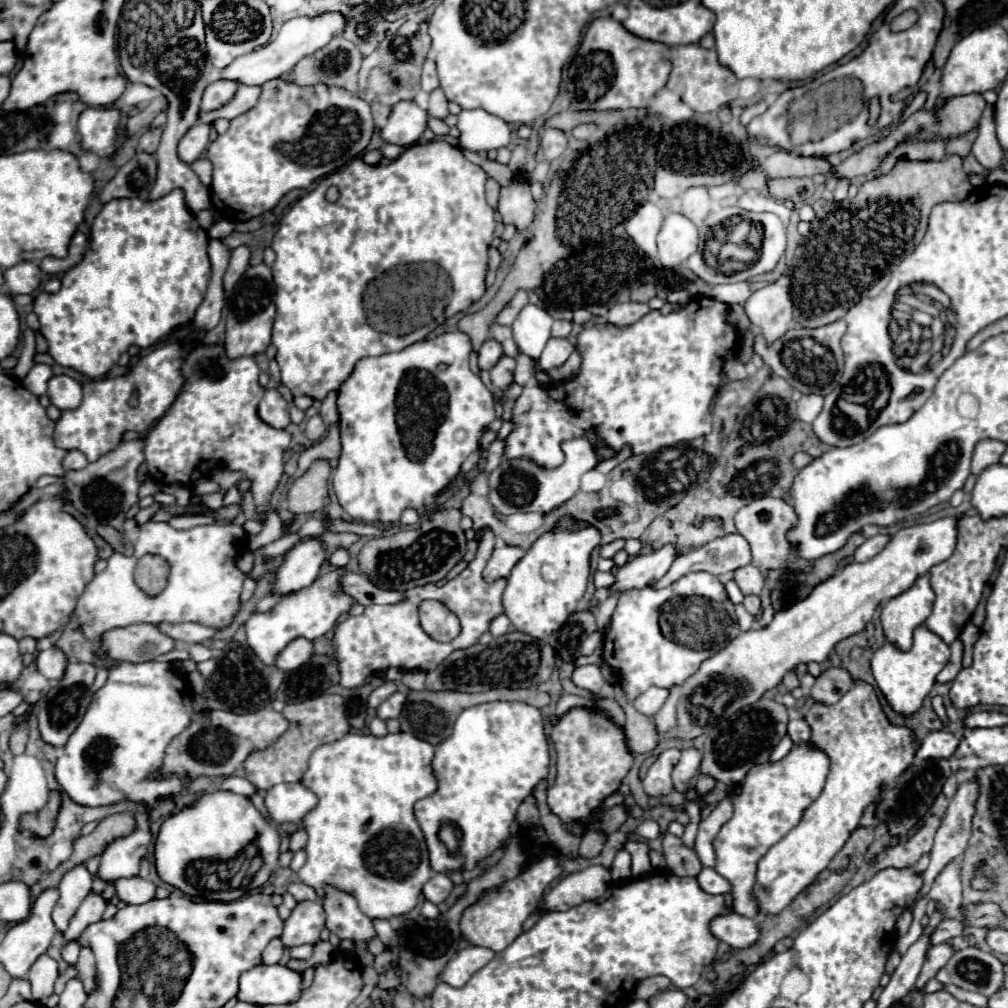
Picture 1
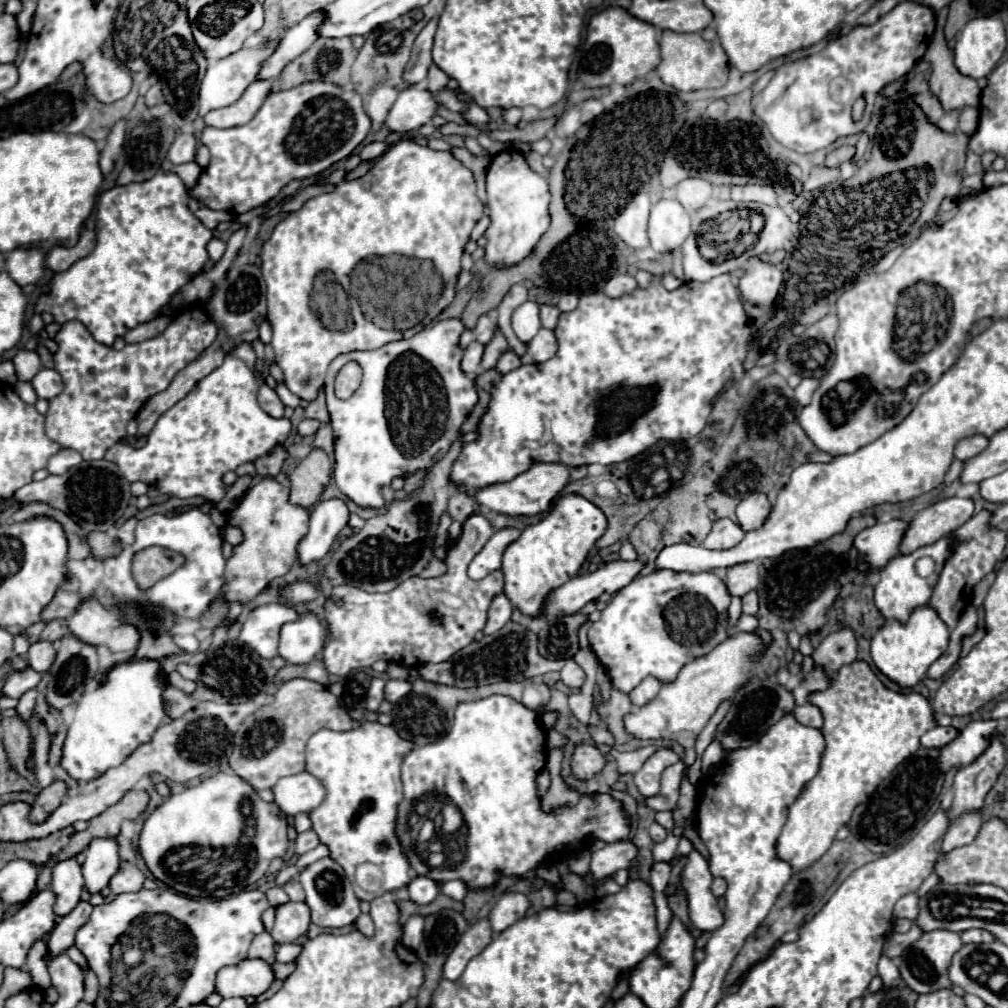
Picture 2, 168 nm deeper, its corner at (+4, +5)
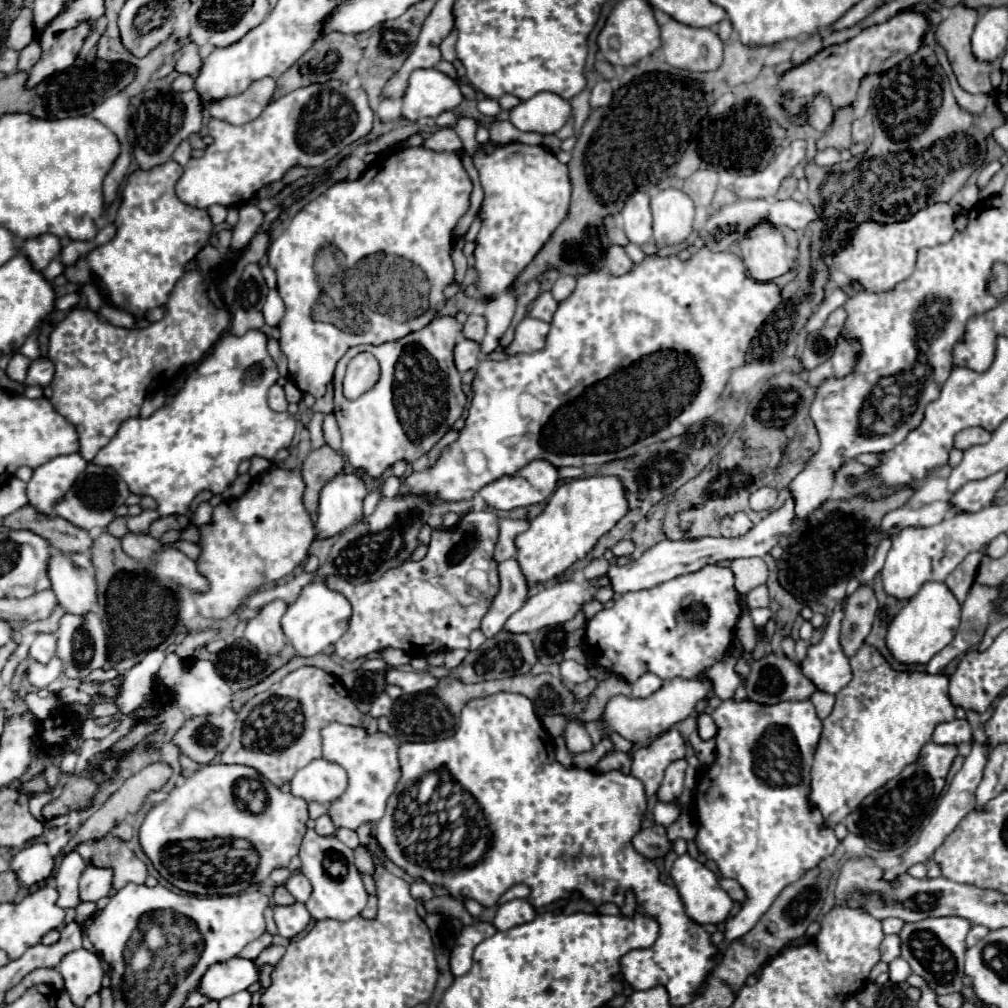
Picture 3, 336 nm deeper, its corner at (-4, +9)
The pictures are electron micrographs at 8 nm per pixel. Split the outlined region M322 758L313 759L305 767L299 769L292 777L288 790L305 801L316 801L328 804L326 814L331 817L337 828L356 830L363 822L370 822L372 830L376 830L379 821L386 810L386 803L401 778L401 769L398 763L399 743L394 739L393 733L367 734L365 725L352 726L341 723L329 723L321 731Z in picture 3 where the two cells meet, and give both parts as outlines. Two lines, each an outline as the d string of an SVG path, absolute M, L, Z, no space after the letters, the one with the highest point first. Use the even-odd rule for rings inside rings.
M329 723L321 731L322 758L333 761L345 769L349 786L341 797L329 802L326 814L331 817L337 828L356 830L363 822L370 822L376 830L386 810L386 803L401 778L398 763L399 743L393 733L367 734L365 725L352 726L341 723Z
M324 758L313 759L292 777L288 790L305 801L329 804L341 797L349 786L341 765Z

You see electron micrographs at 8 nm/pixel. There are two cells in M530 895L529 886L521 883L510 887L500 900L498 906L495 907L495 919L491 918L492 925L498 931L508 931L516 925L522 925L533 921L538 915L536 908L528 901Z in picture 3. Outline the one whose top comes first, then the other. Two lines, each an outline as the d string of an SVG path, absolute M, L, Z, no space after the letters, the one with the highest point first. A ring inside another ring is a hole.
M521 883L510 887L510 890L507 890L507 892L505 892L502 897L500 897L498 904L505 903L507 900L512 900L514 898L528 898L529 895L529 886Z
M514 898L498 904L493 911L497 911L495 919L490 920L498 931L508 931L516 925L533 921L538 915L535 910L536 908L529 903L528 898Z

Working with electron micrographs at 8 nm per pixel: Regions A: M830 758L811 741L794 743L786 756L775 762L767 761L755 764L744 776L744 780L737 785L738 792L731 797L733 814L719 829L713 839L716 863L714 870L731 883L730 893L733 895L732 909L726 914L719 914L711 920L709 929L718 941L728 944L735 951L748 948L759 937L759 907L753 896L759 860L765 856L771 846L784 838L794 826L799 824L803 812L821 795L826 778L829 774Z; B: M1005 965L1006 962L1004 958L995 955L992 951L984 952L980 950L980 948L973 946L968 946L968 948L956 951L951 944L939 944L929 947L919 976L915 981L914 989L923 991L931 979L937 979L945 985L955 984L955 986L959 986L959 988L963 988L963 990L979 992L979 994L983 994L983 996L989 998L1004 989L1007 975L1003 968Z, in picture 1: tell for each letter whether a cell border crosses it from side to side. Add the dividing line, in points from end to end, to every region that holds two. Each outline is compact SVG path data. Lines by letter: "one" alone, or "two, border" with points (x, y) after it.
A: two, border (730, 910), (745, 917), (757, 918)
B: two, border (956, 951), (936, 973), (936, 978)

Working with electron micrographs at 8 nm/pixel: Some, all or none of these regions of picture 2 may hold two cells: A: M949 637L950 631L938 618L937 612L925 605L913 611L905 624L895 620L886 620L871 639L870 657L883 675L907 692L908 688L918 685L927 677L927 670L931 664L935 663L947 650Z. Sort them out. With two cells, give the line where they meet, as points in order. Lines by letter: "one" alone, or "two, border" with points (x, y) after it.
A: one

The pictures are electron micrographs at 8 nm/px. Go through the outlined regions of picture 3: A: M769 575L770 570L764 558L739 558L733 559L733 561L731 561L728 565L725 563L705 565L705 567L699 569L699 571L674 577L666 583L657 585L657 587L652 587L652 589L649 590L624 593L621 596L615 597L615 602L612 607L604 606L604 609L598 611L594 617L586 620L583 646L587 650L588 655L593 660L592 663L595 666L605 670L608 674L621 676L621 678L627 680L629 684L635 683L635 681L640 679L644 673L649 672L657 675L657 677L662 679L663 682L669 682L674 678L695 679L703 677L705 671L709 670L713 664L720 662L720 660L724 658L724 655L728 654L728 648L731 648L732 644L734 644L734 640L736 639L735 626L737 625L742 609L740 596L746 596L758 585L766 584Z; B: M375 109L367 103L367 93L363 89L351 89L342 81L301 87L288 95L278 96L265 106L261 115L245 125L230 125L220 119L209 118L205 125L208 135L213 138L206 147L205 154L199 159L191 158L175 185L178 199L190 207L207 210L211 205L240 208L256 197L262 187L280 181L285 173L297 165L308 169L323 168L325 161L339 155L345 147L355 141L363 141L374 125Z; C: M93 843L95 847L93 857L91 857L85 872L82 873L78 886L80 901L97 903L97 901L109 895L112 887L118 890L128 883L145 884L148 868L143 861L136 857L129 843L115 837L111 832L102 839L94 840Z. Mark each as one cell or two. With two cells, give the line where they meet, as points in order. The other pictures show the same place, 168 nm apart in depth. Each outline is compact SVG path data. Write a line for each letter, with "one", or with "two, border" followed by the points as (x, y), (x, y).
A: two, border (728, 564), (733, 575), (734, 589), (740, 595)
B: one
C: two, border (89, 863), (98, 867), (108, 868), (112, 872), (112, 886)

